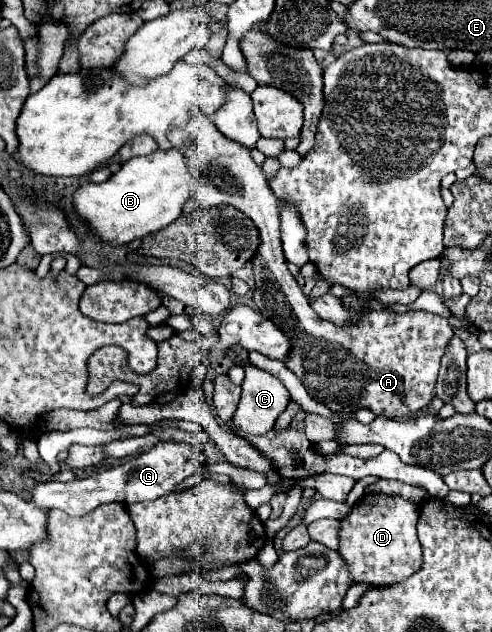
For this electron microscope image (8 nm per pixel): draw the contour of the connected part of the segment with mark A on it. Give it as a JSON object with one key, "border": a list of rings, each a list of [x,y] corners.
{"border":[[[195,109],[185,129],[171,129],[171,133],[167,133],[167,139],[171,141],[173,149],[179,149],[183,155],[187,155],[187,163],[191,165],[191,169],[197,169],[193,193],[201,209],[209,209],[219,203],[229,203],[237,207],[241,213],[245,213],[247,217],[251,217],[251,221],[257,225],[261,243],[259,243],[259,249],[255,251],[255,259],[251,259],[253,275],[257,283],[253,291],[253,303],[265,317],[277,323],[289,337],[293,347],[291,347],[291,357],[287,361],[287,367],[301,379],[307,393],[315,401],[327,405],[331,411],[339,415],[351,415],[359,409],[371,409],[375,415],[403,419],[421,411],[435,397],[439,359],[447,347],[447,341],[453,337],[453,329],[449,327],[447,319],[427,311],[411,311],[411,309],[405,313],[369,311],[363,315],[363,321],[359,321],[359,325],[349,325],[349,329],[341,329],[337,325],[331,325],[331,321],[323,321],[321,317],[315,317],[315,311],[311,309],[299,283],[287,269],[287,261],[281,247],[281,203],[275,199],[273,191],[269,189],[267,177],[261,165],[253,161],[251,151],[223,137],[219,129],[215,129],[213,121],[209,117],[203,117],[199,109]]]}

